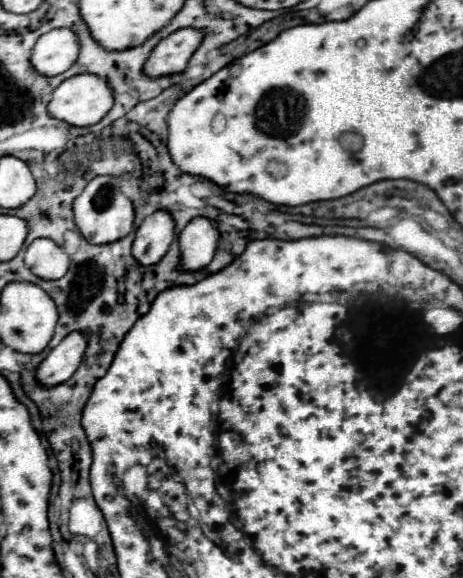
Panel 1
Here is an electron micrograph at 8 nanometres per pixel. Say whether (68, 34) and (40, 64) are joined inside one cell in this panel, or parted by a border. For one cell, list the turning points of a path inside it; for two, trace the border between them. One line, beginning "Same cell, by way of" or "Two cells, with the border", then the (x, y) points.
Same cell, by way of (38, 60)

